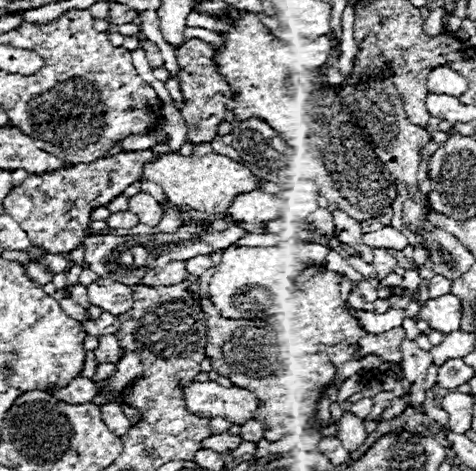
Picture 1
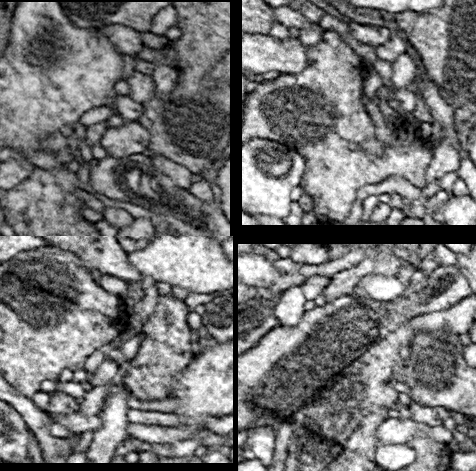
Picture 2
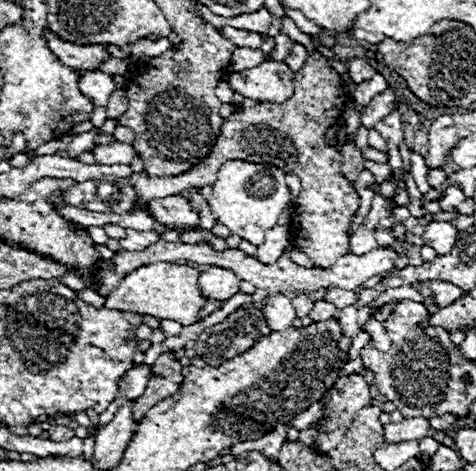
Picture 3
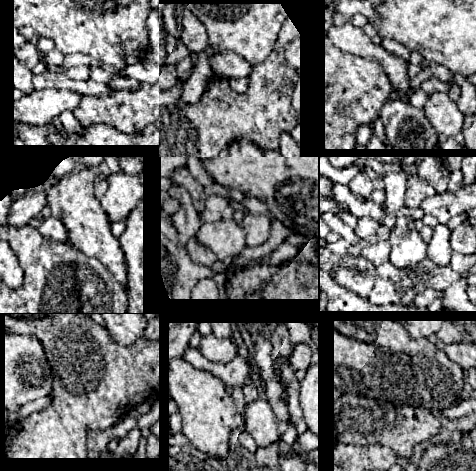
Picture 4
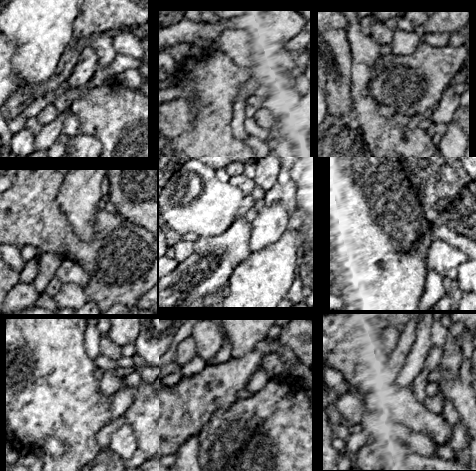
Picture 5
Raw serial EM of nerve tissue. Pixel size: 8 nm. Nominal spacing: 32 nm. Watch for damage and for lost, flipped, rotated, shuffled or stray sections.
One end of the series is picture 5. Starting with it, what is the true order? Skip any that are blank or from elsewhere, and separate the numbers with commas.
5, 2, 1, 4, 3

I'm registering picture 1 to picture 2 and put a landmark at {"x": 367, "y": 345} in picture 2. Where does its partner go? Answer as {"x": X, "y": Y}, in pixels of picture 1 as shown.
{"x": 390, "y": 180}

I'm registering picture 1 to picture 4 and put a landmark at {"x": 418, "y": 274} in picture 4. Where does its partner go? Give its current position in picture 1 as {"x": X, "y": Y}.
{"x": 470, "y": 316}

